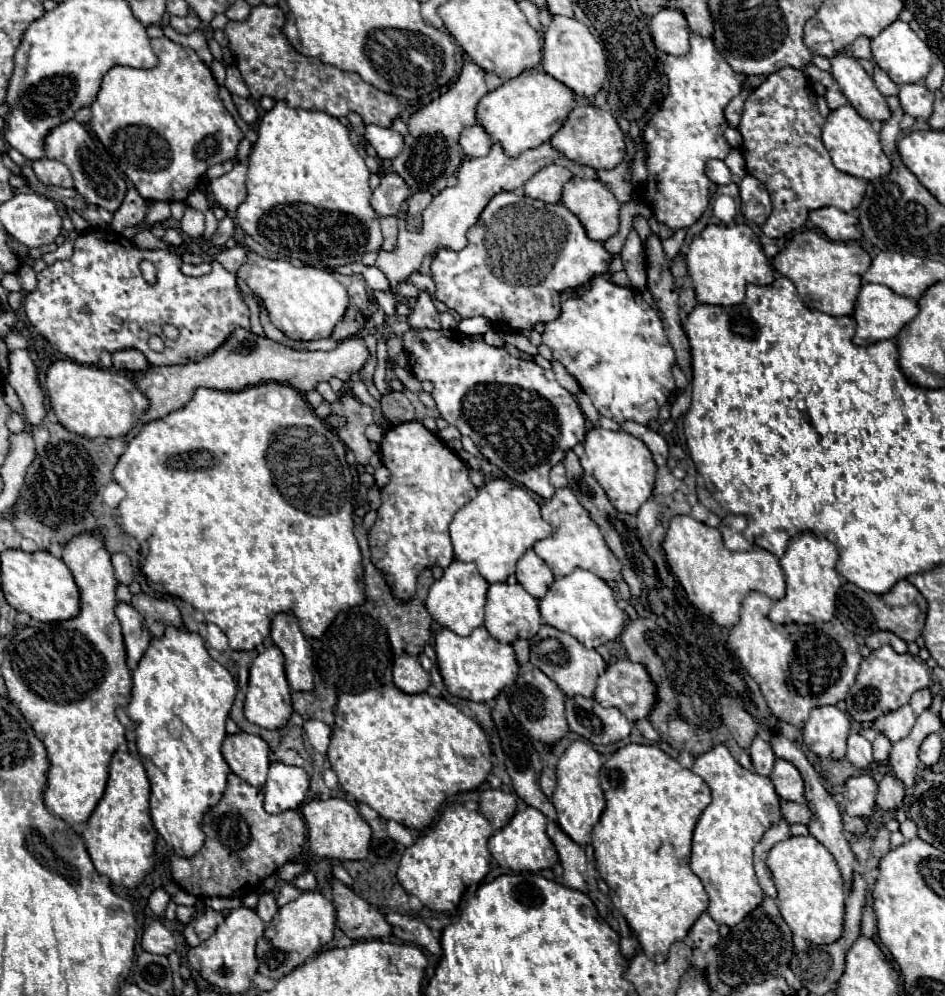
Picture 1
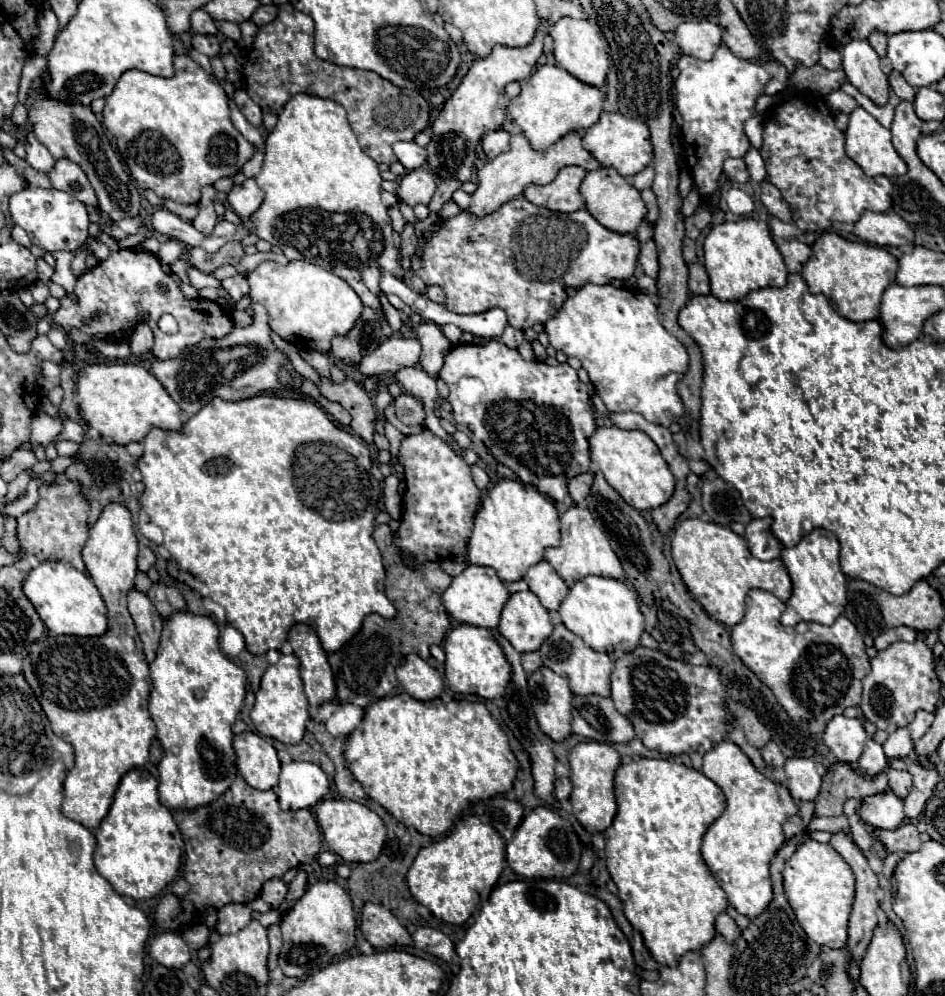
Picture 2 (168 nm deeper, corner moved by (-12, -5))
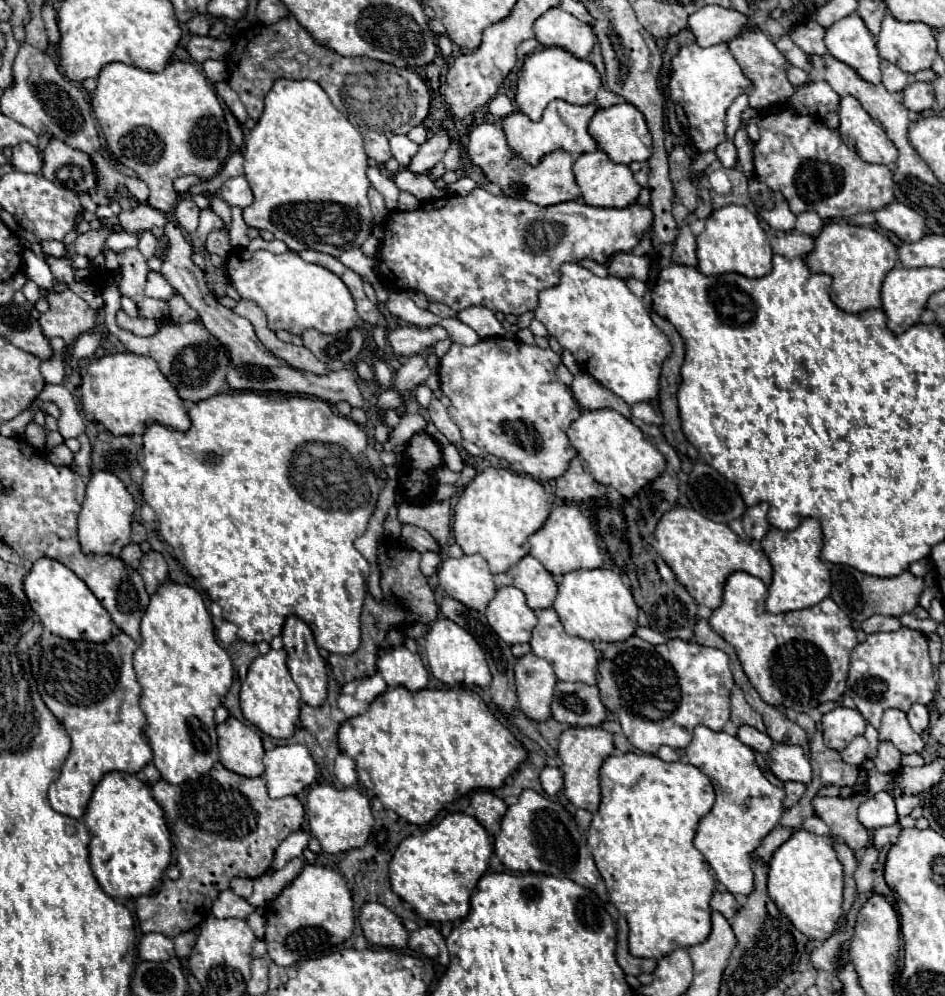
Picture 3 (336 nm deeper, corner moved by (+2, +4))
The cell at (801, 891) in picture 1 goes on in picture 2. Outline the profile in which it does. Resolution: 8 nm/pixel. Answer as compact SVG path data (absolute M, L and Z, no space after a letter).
M805 838L795 854L785 862L783 878L785 896L805 934L821 946L845 948L849 938L847 922L855 896L855 876L841 854L831 844L821 844Z

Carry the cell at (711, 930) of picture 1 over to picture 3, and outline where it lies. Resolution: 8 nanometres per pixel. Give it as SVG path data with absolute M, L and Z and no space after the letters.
M715 891L713 897L711 897L711 909L713 909L713 911L721 911L727 919L731 919L731 917L737 913L735 895L729 893L729 891L725 891L725 893Z

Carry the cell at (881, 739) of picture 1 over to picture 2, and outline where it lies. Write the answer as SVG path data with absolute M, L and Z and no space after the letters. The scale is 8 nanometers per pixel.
M897 728L889 734L889 738L883 744L885 756L891 758L907 758L913 752L913 740L909 738L907 728Z

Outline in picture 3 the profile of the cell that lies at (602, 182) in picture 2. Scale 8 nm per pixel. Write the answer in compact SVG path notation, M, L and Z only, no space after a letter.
M597 149L593 153L583 153L577 157L577 161L573 163L573 173L577 179L577 185L581 189L581 195L585 199L587 205L593 207L627 207L631 203L637 201L639 197L639 183L635 181L631 169L627 165L621 163L613 163L605 151Z

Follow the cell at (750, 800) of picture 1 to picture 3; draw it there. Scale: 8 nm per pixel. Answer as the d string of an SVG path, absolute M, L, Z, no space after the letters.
M697 725L685 753L689 763L711 779L717 795L711 813L699 823L693 843L717 879L733 891L733 895L749 895L753 891L751 855L781 819L785 791L765 779L755 761L755 751L725 731L711 731L705 725Z

